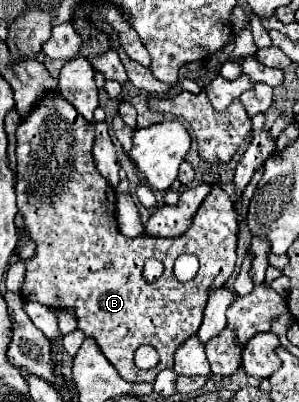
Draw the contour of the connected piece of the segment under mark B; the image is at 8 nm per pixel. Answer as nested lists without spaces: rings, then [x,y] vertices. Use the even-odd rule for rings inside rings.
[[[52,91],[48,95],[44,95],[36,107],[30,111],[30,115],[26,115],[18,129],[16,129],[16,197],[18,197],[18,211],[20,215],[24,217],[24,231],[22,231],[22,239],[28,241],[32,239],[34,245],[36,245],[36,255],[32,259],[26,259],[24,265],[26,265],[26,279],[22,283],[22,289],[20,289],[20,295],[22,295],[22,301],[30,303],[30,301],[36,301],[36,303],[42,303],[46,307],[52,307],[52,309],[72,309],[76,313],[76,319],[78,319],[78,329],[82,329],[86,333],[86,337],[92,337],[96,341],[96,345],[100,347],[100,351],[104,353],[104,357],[116,367],[116,371],[130,383],[142,383],[142,381],[148,381],[152,383],[154,377],[164,371],[164,369],[172,369],[172,355],[174,351],[184,343],[184,339],[188,339],[190,335],[194,335],[202,323],[202,313],[204,313],[204,307],[206,307],[206,301],[208,297],[218,291],[220,287],[224,287],[224,283],[228,283],[230,275],[234,273],[234,265],[236,265],[236,241],[238,241],[238,221],[236,221],[236,211],[234,211],[234,203],[230,199],[230,195],[220,189],[218,185],[212,187],[212,191],[208,193],[208,197],[202,201],[202,205],[198,207],[196,215],[194,215],[194,221],[192,221],[192,227],[180,235],[180,237],[172,237],[172,239],[162,239],[162,237],[150,237],[150,235],[140,235],[136,239],[128,239],[124,235],[118,233],[118,227],[116,227],[115,219],[115,205],[116,205],[116,191],[102,175],[100,171],[96,171],[96,165],[94,165],[94,159],[92,159],[92,145],[94,145],[94,125],[88,123],[60,93]],[[184,253],[192,253],[198,257],[200,261],[200,269],[198,269],[198,275],[192,279],[192,281],[178,281],[176,275],[174,275],[174,261],[184,255]],[[146,259],[158,259],[164,263],[164,273],[162,277],[156,281],[156,283],[146,283],[142,279],[142,267],[144,267],[144,261]],[[140,345],[152,345],[158,355],[160,355],[160,363],[154,367],[154,369],[148,369],[148,371],[142,371],[134,365],[134,351],[140,347]]]

